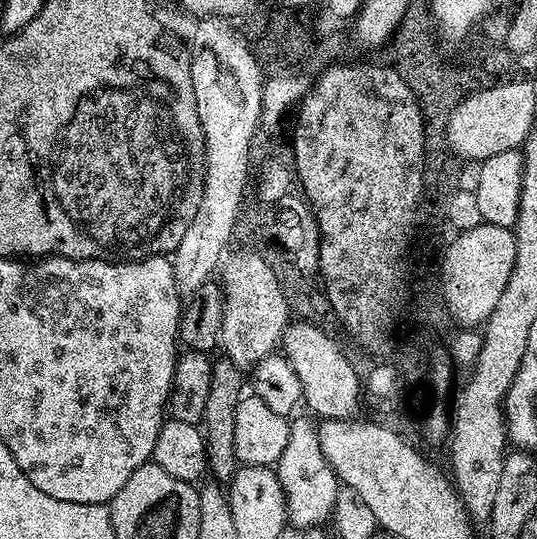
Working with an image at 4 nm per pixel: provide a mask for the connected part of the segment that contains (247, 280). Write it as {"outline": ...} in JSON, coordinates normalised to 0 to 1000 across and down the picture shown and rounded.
{"outline":[[[473,466],[445,468],[438,482],[417,481],[408,516],[413,516],[419,538],[408,642],[412,649],[415,646],[421,666],[434,670],[449,686],[464,686],[510,655],[540,599],[542,570],[514,508],[490,475]]]}

